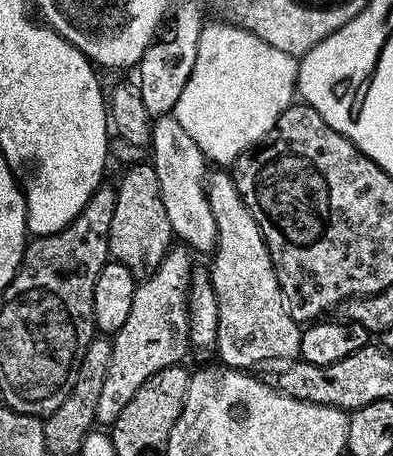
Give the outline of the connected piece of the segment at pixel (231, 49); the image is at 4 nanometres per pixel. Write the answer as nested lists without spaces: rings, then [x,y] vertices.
[[[204,29],[200,33],[200,41],[197,45],[196,64],[193,65],[192,75],[189,77],[185,89],[182,90],[181,97],[178,98],[177,105],[173,112],[176,121],[181,125],[181,129],[183,129],[185,133],[188,133],[193,141],[197,142],[204,158],[207,158],[212,164],[219,167],[232,166],[234,162],[239,159],[240,155],[261,143],[267,134],[274,129],[277,125],[277,121],[281,117],[281,113],[285,113],[285,109],[292,106],[293,100],[296,98],[297,76],[299,74],[299,64],[296,56],[290,55],[289,53],[281,53],[281,49],[273,49],[273,45],[261,41],[261,37],[257,37],[248,31],[240,31],[238,29],[227,30],[231,31],[210,31],[210,29]]]

